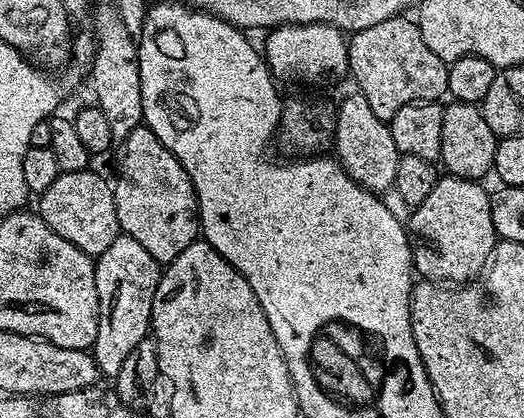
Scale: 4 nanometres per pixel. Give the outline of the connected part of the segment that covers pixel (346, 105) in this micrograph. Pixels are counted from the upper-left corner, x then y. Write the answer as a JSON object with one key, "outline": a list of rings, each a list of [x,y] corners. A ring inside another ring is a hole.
{"outline":[[[358,93],[351,94],[344,100],[339,100],[336,109],[334,155],[344,172],[358,181],[358,185],[368,191],[383,193],[396,185],[401,153],[398,145],[394,145],[394,137],[390,137],[387,122],[375,115],[374,109],[370,109],[366,102],[366,97]]]}

